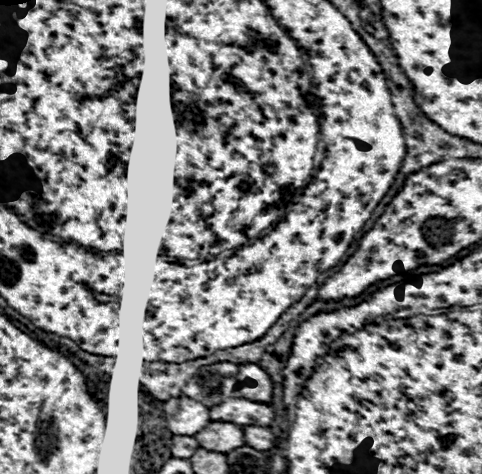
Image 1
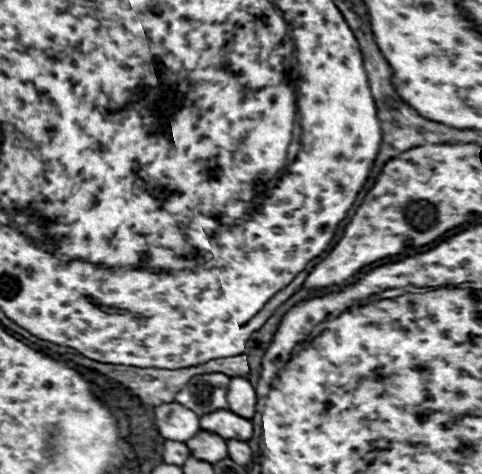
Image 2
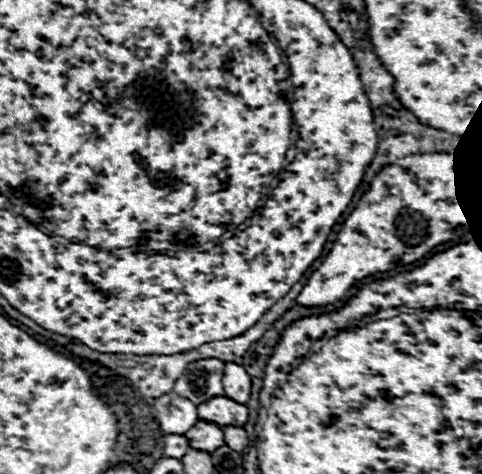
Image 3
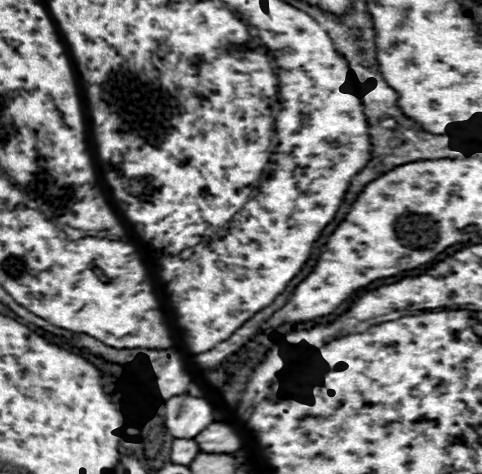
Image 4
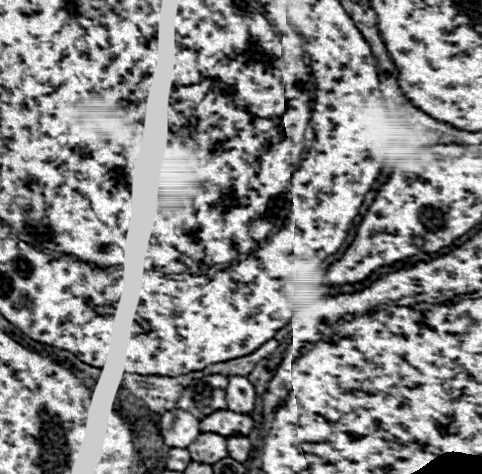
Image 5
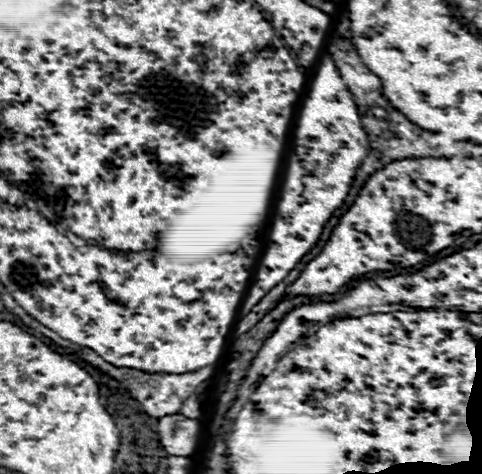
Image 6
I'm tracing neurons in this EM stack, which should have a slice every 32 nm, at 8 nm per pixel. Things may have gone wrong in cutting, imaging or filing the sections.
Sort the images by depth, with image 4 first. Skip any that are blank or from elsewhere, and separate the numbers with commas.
4, 6, 3, 2, 1, 5

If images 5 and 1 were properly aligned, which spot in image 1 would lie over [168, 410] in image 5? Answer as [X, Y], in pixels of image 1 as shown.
[172, 397]

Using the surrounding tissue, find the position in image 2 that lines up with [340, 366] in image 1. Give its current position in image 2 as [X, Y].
[317, 352]

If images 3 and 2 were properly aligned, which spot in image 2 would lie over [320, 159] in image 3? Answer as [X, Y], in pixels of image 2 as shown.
[322, 158]

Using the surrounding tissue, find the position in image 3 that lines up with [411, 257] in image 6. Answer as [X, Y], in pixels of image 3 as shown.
[410, 254]

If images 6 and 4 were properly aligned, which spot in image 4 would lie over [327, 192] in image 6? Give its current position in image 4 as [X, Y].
[318, 209]

